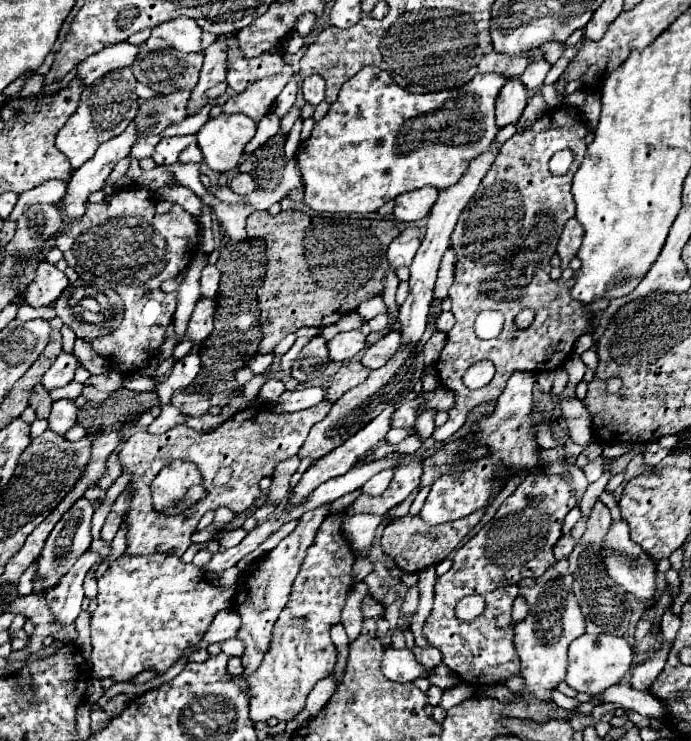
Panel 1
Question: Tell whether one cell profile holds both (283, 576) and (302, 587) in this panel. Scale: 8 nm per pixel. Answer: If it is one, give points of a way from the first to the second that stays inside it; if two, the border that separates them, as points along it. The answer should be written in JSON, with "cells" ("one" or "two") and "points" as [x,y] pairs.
{"cells":"two","points":[[278,619],[285,604],[289,601],[293,582],[299,573],[302,561],[306,556],[306,551],[310,546]]}

